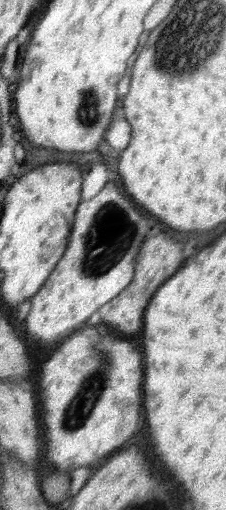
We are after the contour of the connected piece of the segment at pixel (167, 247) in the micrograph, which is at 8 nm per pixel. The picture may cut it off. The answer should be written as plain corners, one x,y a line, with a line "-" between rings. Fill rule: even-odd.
160,232
160,234
145,240
141,244
137,256
138,262
136,262
137,266
135,267
136,270
132,282
122,289
122,292
117,297
114,297
99,308
101,325
111,328
111,330
114,330
114,332
124,338
128,338
128,334
136,334
142,328
145,310
156,289
180,268
180,264
174,264
172,260
178,260
178,256
182,260
182,254
180,254
182,246
184,244
178,238
174,238
170,232

